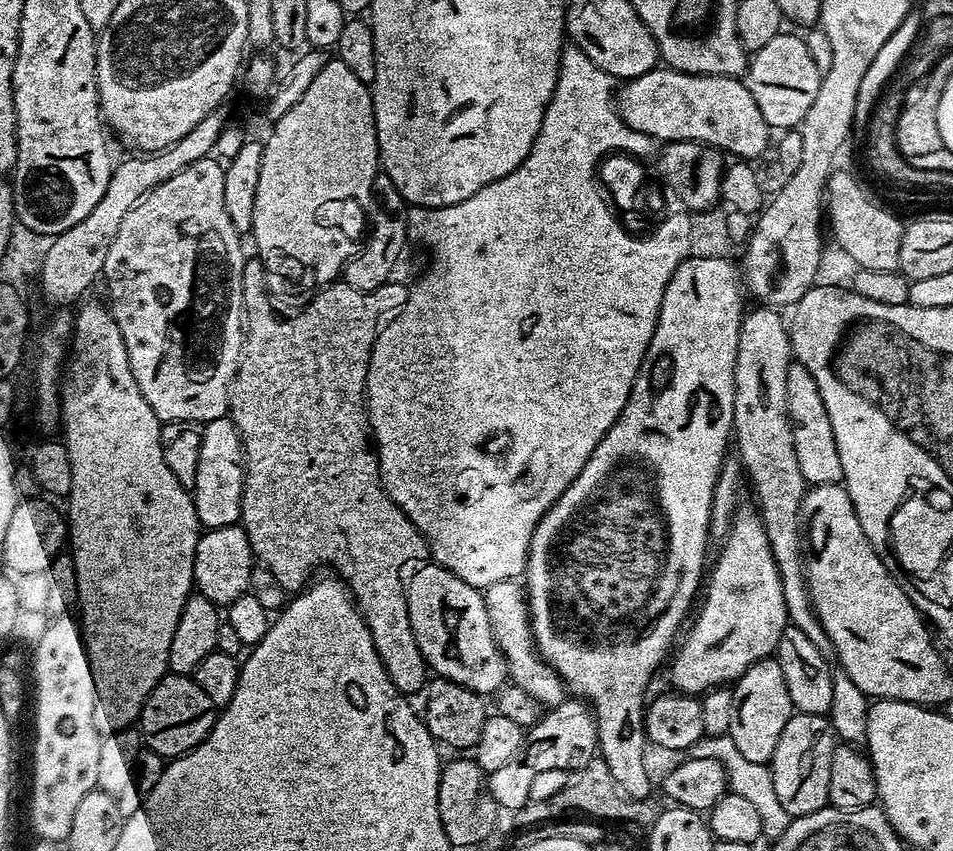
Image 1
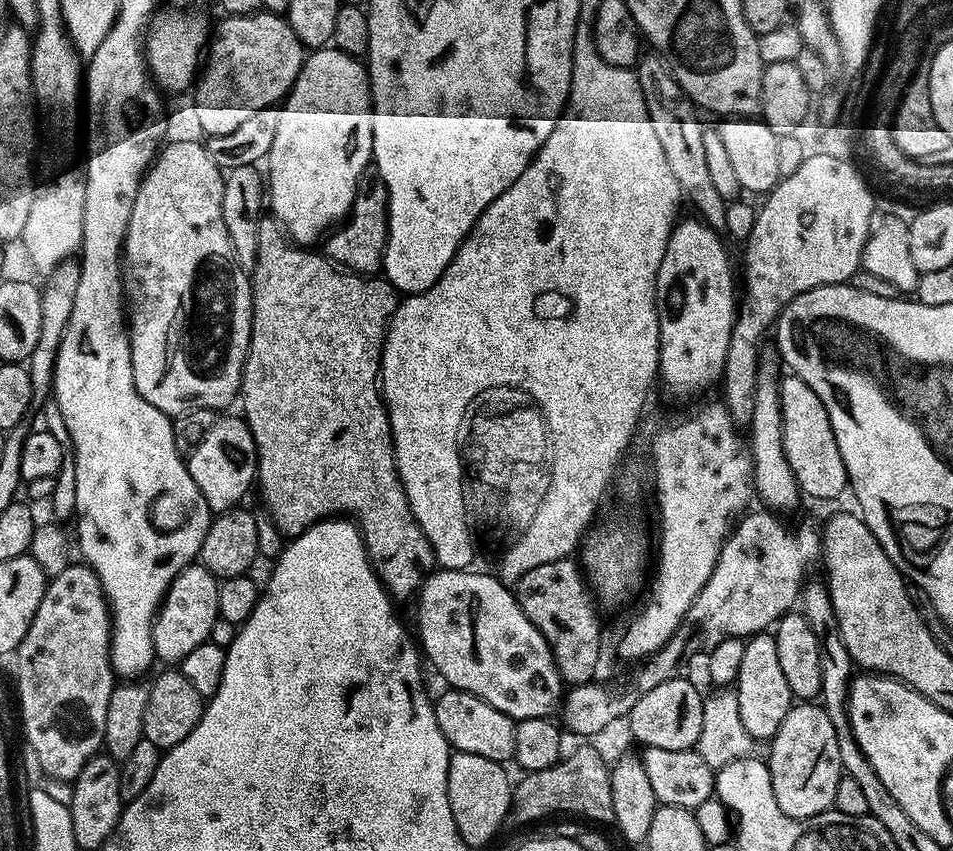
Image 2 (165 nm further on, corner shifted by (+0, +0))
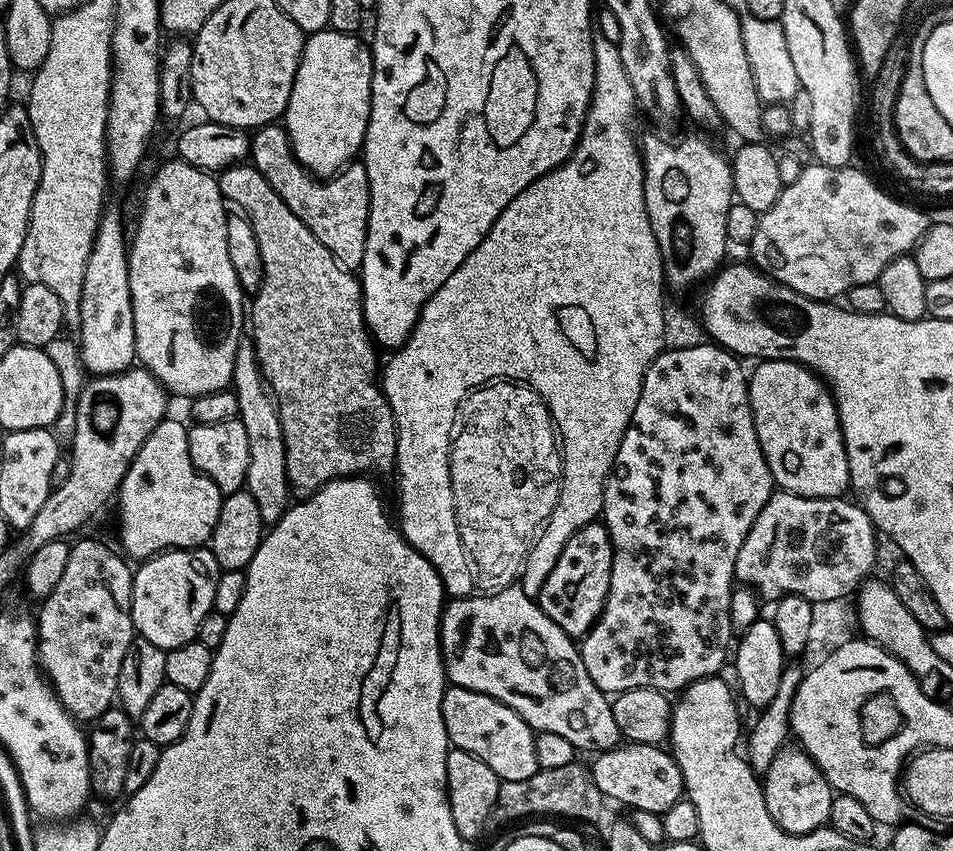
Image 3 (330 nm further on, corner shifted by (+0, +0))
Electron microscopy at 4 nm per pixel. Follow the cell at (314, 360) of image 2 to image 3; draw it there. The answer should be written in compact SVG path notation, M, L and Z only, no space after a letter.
M252 163L231 164L219 173L218 179L220 193L224 196L225 201L233 209L239 210L248 219L250 226L254 226L254 238L258 238L258 250L262 250L264 277L260 287L254 293L256 301L253 304L251 301L250 304L250 332L252 328L250 339L256 347L256 357L260 363L264 381L268 384L269 392L276 399L276 409L282 422L282 434L286 446L286 470L288 471L289 485L295 491L297 488L300 494L311 494L328 481L341 480L343 476L364 476L372 474L368 472L384 472L387 468L389 471L396 462L396 419L392 413L392 407L388 405L388 400L384 396L383 387L378 383L378 364L376 368L378 348L372 339L371 332L368 331L368 324L364 321L364 291L360 289L359 279L349 269L341 266L330 254L330 250L326 250L326 246L322 246L322 242L318 242L318 238L314 238L314 234L310 234L306 222L302 222L302 218L298 218L298 214L294 214L294 210L290 210L290 206L286 206L286 202L282 202L282 198L274 190L274 186L270 186L270 182L266 182L266 178Z

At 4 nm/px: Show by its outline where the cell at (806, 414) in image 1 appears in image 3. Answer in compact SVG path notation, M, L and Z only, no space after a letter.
M760 360L757 365L748 376L748 401L775 487L806 498L843 497L850 488L850 466L828 385L792 360Z

